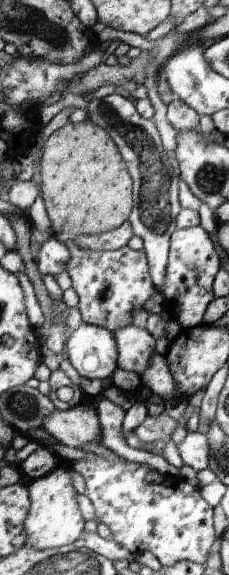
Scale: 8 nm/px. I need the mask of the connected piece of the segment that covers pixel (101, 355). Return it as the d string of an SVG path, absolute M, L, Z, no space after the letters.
M82 323L68 333L68 358L84 380L104 380L117 368L118 348L114 333Z

